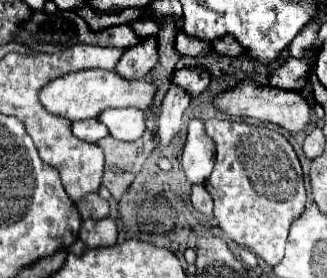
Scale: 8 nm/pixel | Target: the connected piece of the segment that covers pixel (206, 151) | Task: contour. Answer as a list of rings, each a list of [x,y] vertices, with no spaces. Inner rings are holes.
[[[190,120],[188,136],[182,150],[182,168],[192,184],[204,184],[214,166],[216,144],[206,134],[202,120]]]

